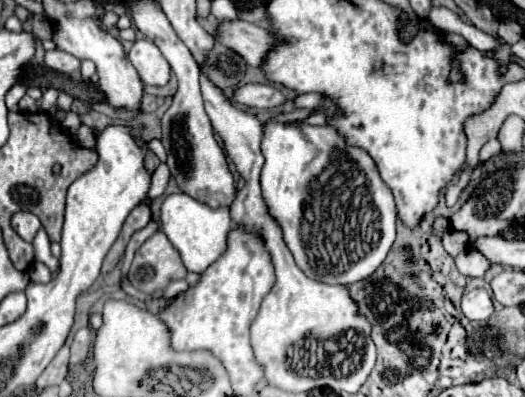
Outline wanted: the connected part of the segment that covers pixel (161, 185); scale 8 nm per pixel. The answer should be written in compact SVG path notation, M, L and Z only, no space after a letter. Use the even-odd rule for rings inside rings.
M160 165L160 167L154 171L154 175L152 175L152 185L150 185L150 191L148 191L146 199L154 201L156 197L160 197L160 195L164 193L166 185L168 185L168 179L170 179L168 167L166 167L166 165Z

